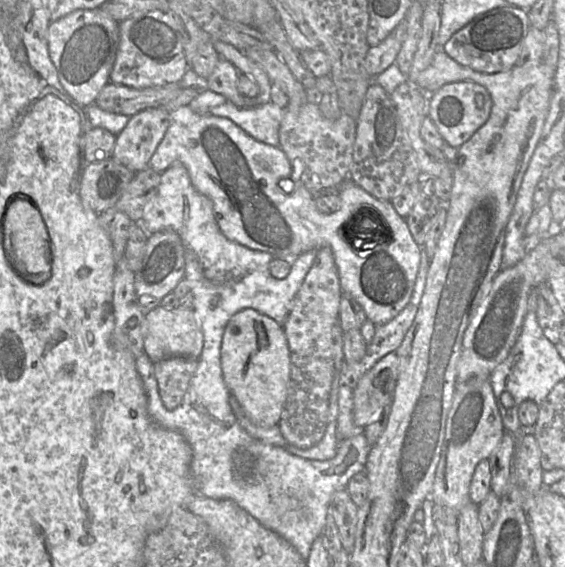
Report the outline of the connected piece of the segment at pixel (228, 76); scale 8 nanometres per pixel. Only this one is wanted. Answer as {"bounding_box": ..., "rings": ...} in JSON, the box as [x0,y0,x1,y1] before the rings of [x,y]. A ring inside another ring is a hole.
{"bounding_box":[204,59,256,108],"rings":[[[220,59],[212,74],[205,79],[204,89],[224,96],[228,101],[240,108],[256,107],[247,102],[250,98],[243,96],[237,89],[239,74],[227,60]]]}

